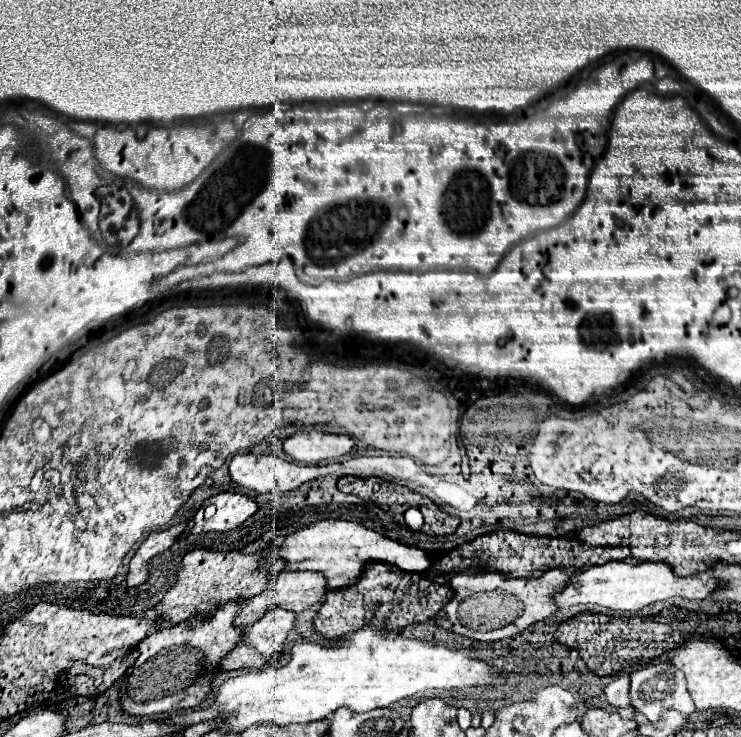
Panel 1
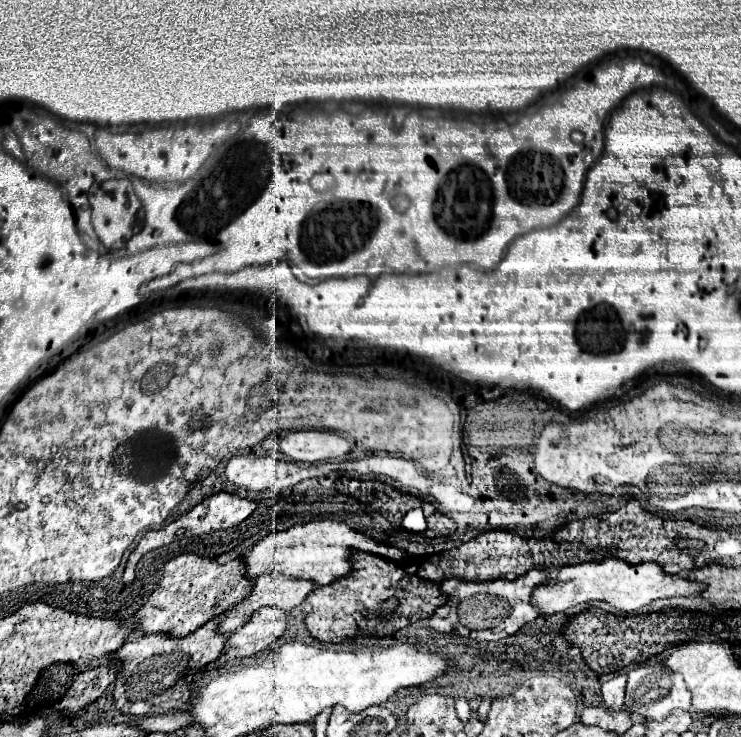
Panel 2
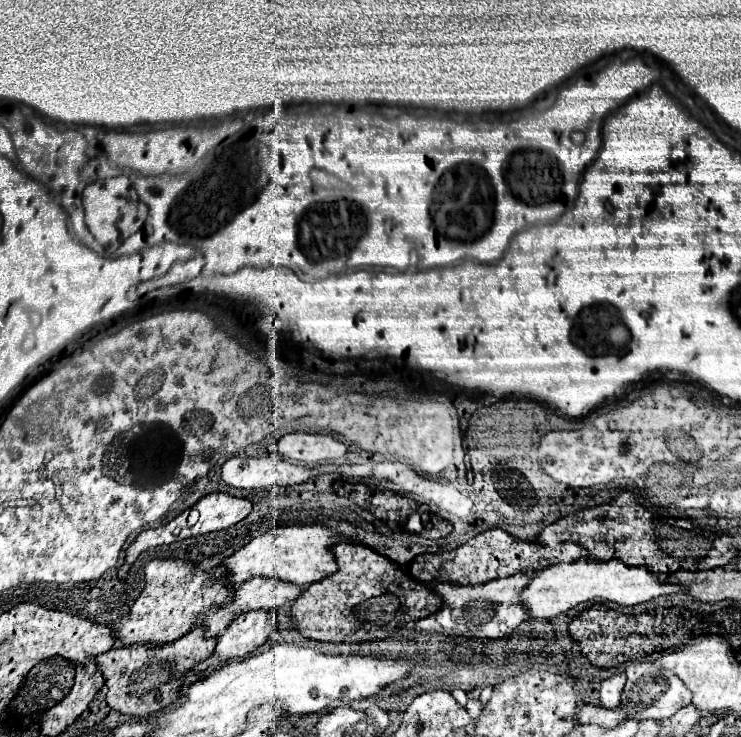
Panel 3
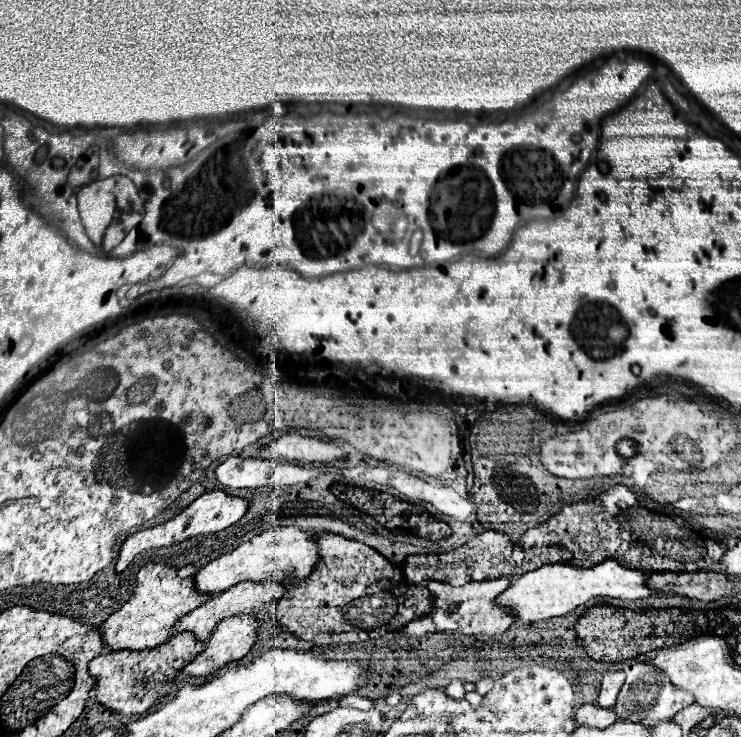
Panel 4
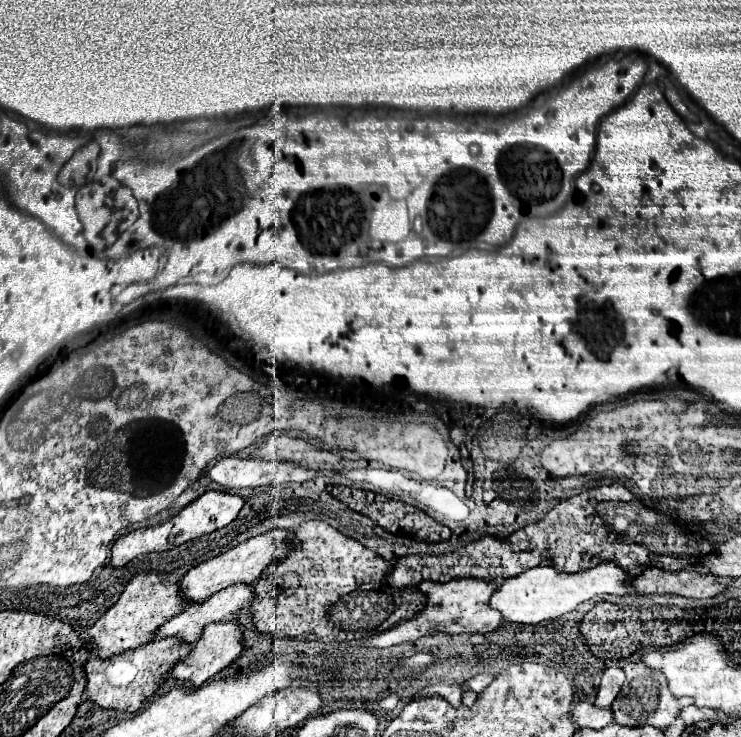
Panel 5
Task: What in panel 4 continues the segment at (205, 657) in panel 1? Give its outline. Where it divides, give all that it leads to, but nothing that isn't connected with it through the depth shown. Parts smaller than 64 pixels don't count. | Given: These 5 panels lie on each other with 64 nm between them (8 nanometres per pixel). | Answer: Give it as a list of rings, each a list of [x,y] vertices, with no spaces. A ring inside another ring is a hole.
[[[182,632],[158,644],[156,648],[148,648],[140,652],[132,652],[132,650],[104,652],[88,664],[88,672],[96,680],[92,694],[102,706],[114,712],[142,716],[142,712],[152,708],[162,696],[166,696],[172,690],[174,676],[180,672],[182,664],[188,664],[196,654],[202,652],[202,648],[204,648],[202,642],[192,640],[188,632]]]

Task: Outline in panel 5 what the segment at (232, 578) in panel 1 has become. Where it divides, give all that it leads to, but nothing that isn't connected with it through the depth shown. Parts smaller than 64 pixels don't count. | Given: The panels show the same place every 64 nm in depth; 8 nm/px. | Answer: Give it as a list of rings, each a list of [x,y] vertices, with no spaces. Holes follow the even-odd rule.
[[[154,572],[138,574],[130,580],[130,584],[126,586],[118,602],[102,618],[98,618],[90,628],[82,630],[80,636],[88,644],[92,644],[94,654],[98,658],[108,658],[112,654],[120,654],[124,650],[132,650],[136,646],[146,644],[148,640],[152,640],[152,632],[156,632],[156,628],[164,624],[164,620],[170,620],[176,612],[184,610],[186,606],[188,602],[180,600],[176,594],[176,584],[172,582],[162,584],[160,576]]]

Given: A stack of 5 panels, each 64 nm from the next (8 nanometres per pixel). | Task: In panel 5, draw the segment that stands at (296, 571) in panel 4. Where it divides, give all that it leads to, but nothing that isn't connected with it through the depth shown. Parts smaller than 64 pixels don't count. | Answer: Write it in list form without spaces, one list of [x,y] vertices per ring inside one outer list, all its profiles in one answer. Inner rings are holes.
[[[274,528],[274,530],[268,530],[256,538],[250,538],[234,548],[230,548],[228,552],[224,554],[218,554],[202,564],[198,564],[196,568],[192,568],[190,572],[186,572],[180,582],[178,582],[178,594],[180,598],[188,600],[188,602],[204,602],[206,598],[210,598],[212,594],[232,586],[232,584],[252,584],[260,578],[262,570],[280,560],[286,552],[288,552],[288,546],[286,546],[286,540],[290,536],[290,530],[282,530],[282,528]]]

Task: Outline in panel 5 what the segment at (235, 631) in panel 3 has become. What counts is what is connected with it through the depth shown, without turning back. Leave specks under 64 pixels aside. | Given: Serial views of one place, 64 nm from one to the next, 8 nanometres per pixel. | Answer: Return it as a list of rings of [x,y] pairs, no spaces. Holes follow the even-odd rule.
[[[216,622],[216,624],[208,624],[202,630],[202,636],[196,644],[190,646],[190,654],[182,660],[178,660],[172,670],[168,672],[168,676],[172,676],[174,680],[180,682],[190,682],[194,688],[202,686],[202,682],[210,680],[214,674],[218,674],[222,668],[226,668],[232,660],[236,660],[240,656],[242,644],[240,644],[240,630],[236,622]]]

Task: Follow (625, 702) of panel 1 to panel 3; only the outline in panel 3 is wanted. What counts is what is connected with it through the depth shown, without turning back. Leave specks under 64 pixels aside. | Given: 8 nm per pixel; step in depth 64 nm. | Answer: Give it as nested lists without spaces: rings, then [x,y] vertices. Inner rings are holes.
[[[614,674],[606,680],[602,680],[602,686],[600,686],[600,704],[604,708],[616,708],[620,704],[620,692],[624,688],[624,682],[626,682],[626,674]]]

